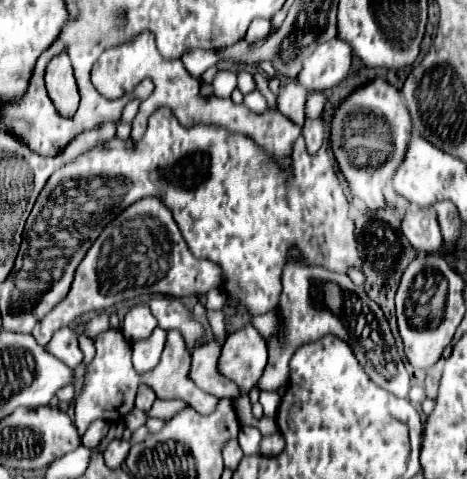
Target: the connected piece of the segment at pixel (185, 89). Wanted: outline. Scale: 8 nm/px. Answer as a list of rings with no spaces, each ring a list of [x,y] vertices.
[[[148,30],[134,34],[130,38],[130,42],[108,48],[92,68],[94,88],[108,99],[117,99],[123,94],[131,92],[144,78],[150,78],[154,82],[154,92],[150,94],[148,100],[144,100],[140,104],[140,114],[136,114],[136,118],[132,122],[132,134],[130,134],[132,142],[138,142],[144,136],[146,122],[154,114],[154,110],[166,106],[174,112],[174,116],[178,118],[178,122],[184,128],[192,128],[192,126],[198,126],[198,124],[214,124],[214,126],[226,128],[228,132],[244,134],[244,136],[252,138],[258,148],[266,150],[266,154],[274,160],[274,164],[278,168],[282,168],[282,172],[288,172],[288,168],[292,166],[292,162],[290,162],[292,160],[290,158],[292,144],[300,136],[300,128],[296,124],[292,124],[280,112],[254,114],[244,104],[234,104],[232,100],[222,100],[222,98],[216,98],[216,96],[212,96],[208,102],[202,100],[198,96],[198,80],[192,78],[184,70],[180,60],[164,60],[156,50],[154,34],[148,32]]]

